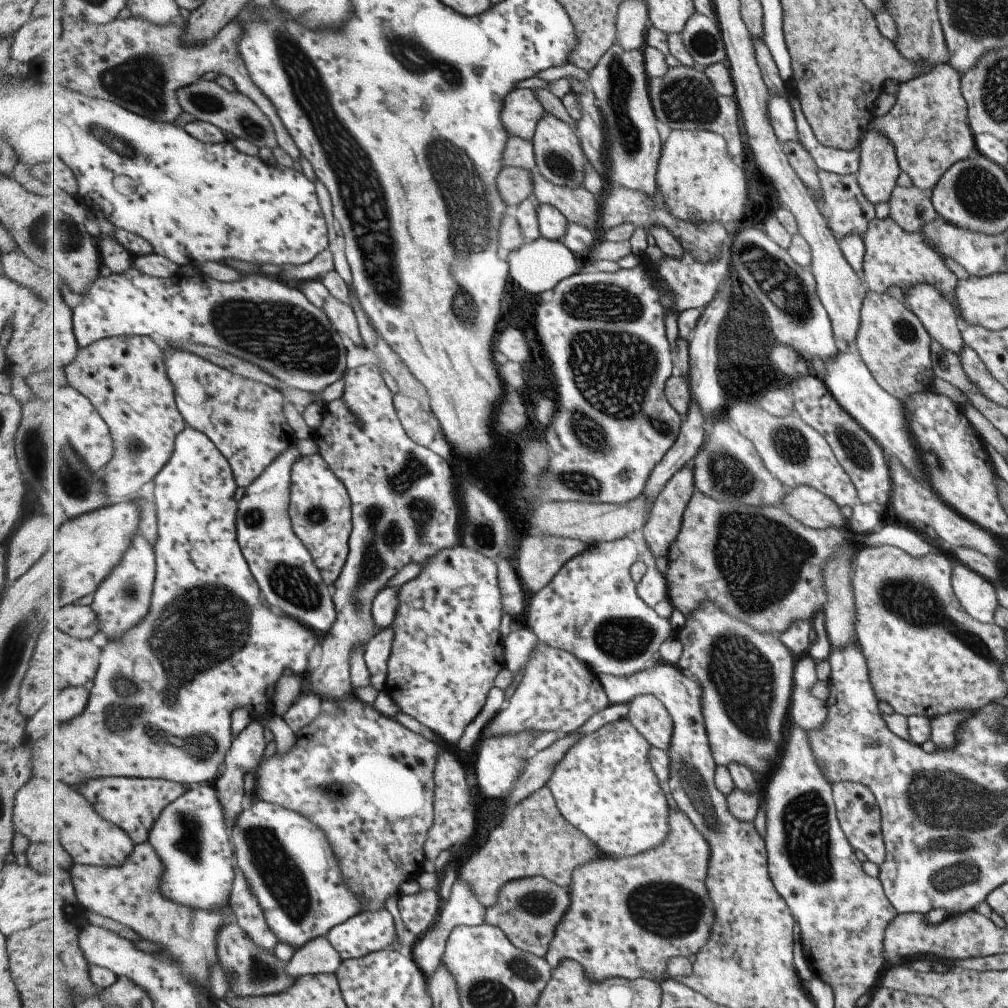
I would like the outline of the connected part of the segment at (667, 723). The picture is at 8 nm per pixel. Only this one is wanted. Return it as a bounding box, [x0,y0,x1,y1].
[627,694,675,752]

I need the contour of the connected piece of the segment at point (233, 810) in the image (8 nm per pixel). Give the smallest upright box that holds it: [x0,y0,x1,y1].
[214,719,267,828]

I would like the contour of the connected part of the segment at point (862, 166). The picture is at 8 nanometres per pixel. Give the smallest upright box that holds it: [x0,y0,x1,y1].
[855,129,900,205]

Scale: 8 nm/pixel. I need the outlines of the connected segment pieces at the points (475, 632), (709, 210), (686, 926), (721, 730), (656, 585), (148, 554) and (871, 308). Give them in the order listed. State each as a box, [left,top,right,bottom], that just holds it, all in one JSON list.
[[385,545,507,746],[657,130,749,222],[546,802,717,983],[673,602,795,772],[636,544,670,607],[92,533,157,640],[853,292,934,399]]

